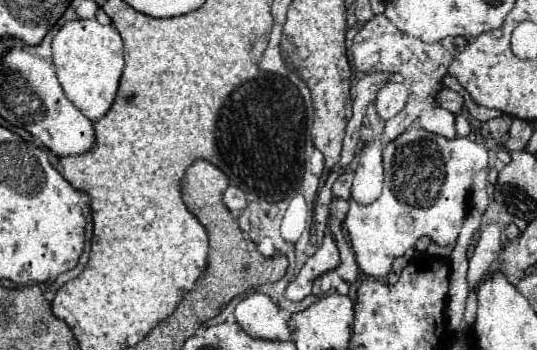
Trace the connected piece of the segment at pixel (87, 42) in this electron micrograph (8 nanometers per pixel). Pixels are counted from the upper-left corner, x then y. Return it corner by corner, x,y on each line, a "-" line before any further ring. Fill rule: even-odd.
70,20
52,40
52,62
56,66
58,82
72,104
92,122
98,120
114,102
120,74
124,68
122,38
112,24
102,26
96,20

